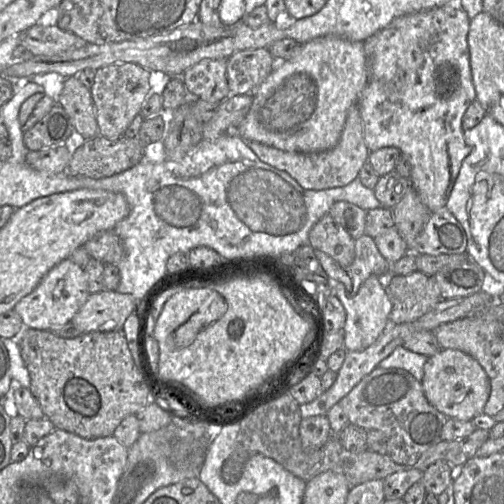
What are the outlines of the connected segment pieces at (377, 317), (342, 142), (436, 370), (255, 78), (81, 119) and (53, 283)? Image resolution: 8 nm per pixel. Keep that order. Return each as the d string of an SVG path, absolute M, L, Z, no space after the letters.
M371 275L356 294L351 294L345 285L333 278L329 279L332 294L336 295L346 311L346 322L343 327L344 348L346 351L362 351L372 345L389 325L391 303L386 293L387 277Z
M357 104L349 109L340 139L329 150L311 153L288 152L256 141L246 142L261 161L287 172L308 190L324 190L348 185L359 176L370 154L364 140L363 121Z
M441 349L424 365L421 381L429 403L447 418L472 421L484 413L491 393L490 379L481 364L471 355L457 349Z
M267 48L244 49L232 54L227 59L231 94L253 93L277 63Z
M77 76L65 79L58 103L70 116L74 128L86 140L99 136L96 107L91 94Z
M67 258L54 266L35 289L14 306L13 310L19 314L26 328L53 330L69 323L89 295L84 268Z

